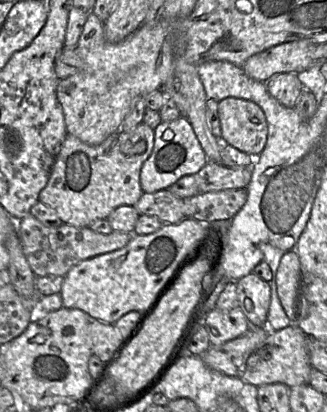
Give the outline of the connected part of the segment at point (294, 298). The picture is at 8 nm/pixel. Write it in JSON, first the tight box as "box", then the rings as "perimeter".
{"box":[276,251,302,323],"perimeter":[[[288,251],[280,260],[276,275],[276,286],[281,305],[291,323],[296,323],[301,278],[302,266],[299,256],[296,251]]]}

